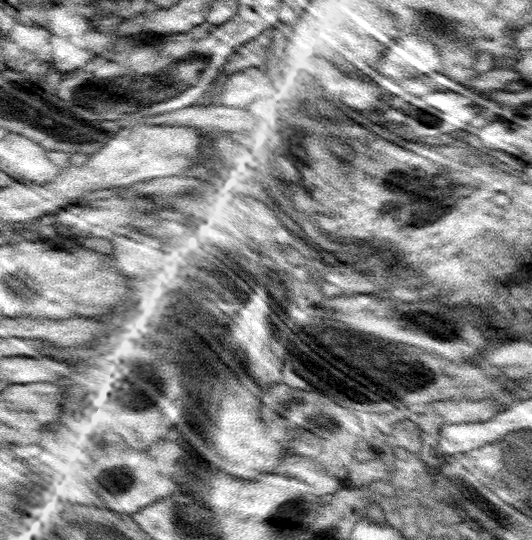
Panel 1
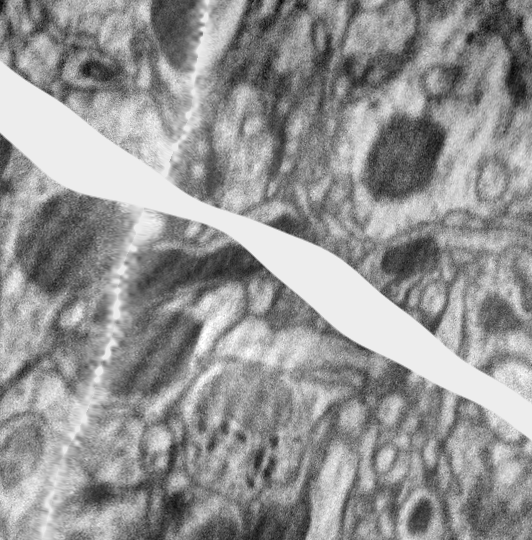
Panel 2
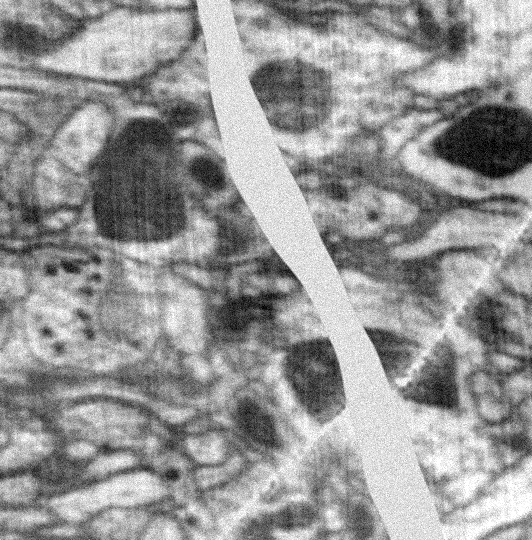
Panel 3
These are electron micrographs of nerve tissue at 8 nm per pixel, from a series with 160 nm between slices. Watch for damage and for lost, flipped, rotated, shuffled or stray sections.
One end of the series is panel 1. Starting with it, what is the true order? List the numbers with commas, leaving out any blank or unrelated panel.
1, 2, 3

